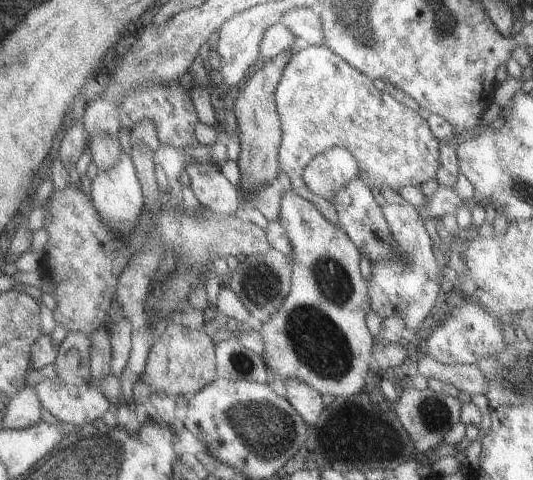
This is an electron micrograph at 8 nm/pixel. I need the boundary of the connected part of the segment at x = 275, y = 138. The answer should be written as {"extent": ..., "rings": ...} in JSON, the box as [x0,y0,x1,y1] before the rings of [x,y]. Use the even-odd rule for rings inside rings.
{"extent":[231,44,299,204],"rings":[[[299,44],[293,49],[279,52],[275,57],[266,60],[259,70],[255,70],[251,77],[239,85],[239,91],[231,106],[238,127],[238,142],[240,152],[236,166],[240,171],[239,201],[251,204],[251,195],[261,186],[276,184],[276,175],[280,171],[277,165],[277,148],[280,142],[279,118],[274,104],[274,87],[280,78],[280,73]],[[240,197],[242,200],[240,200]]]}

